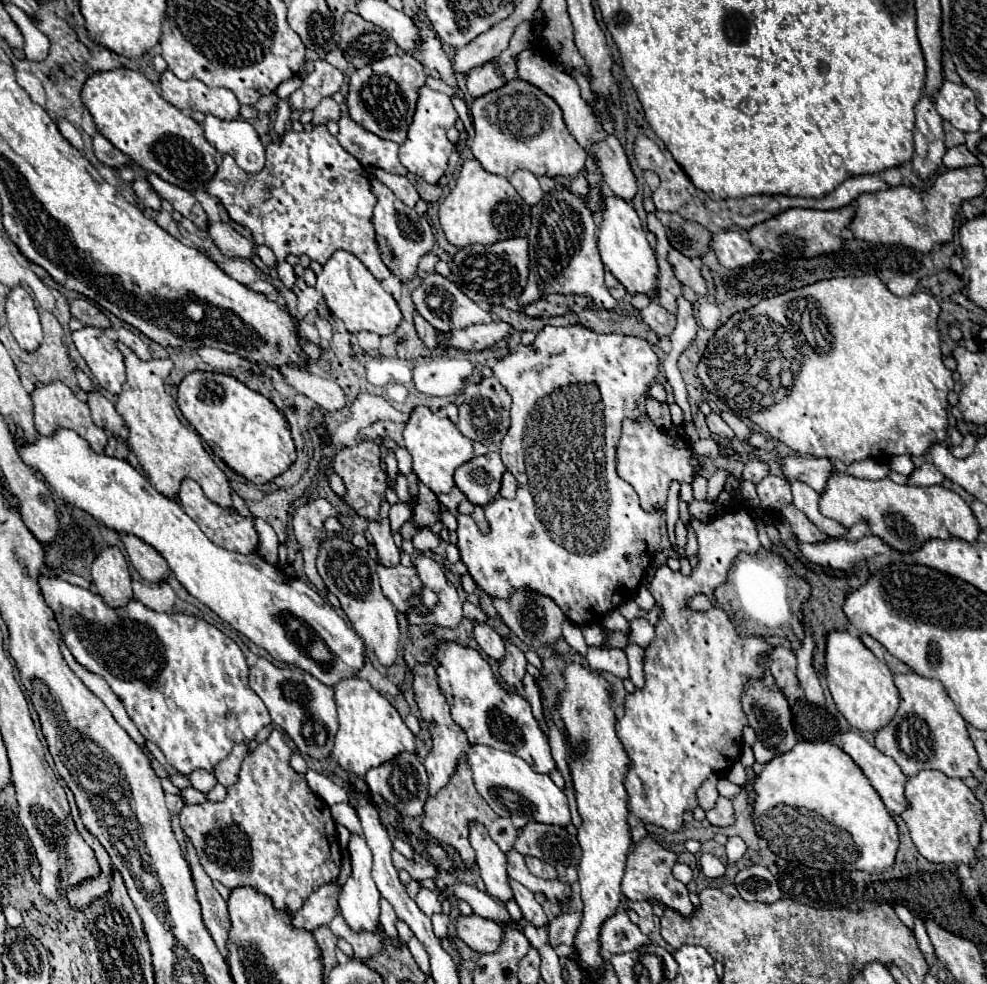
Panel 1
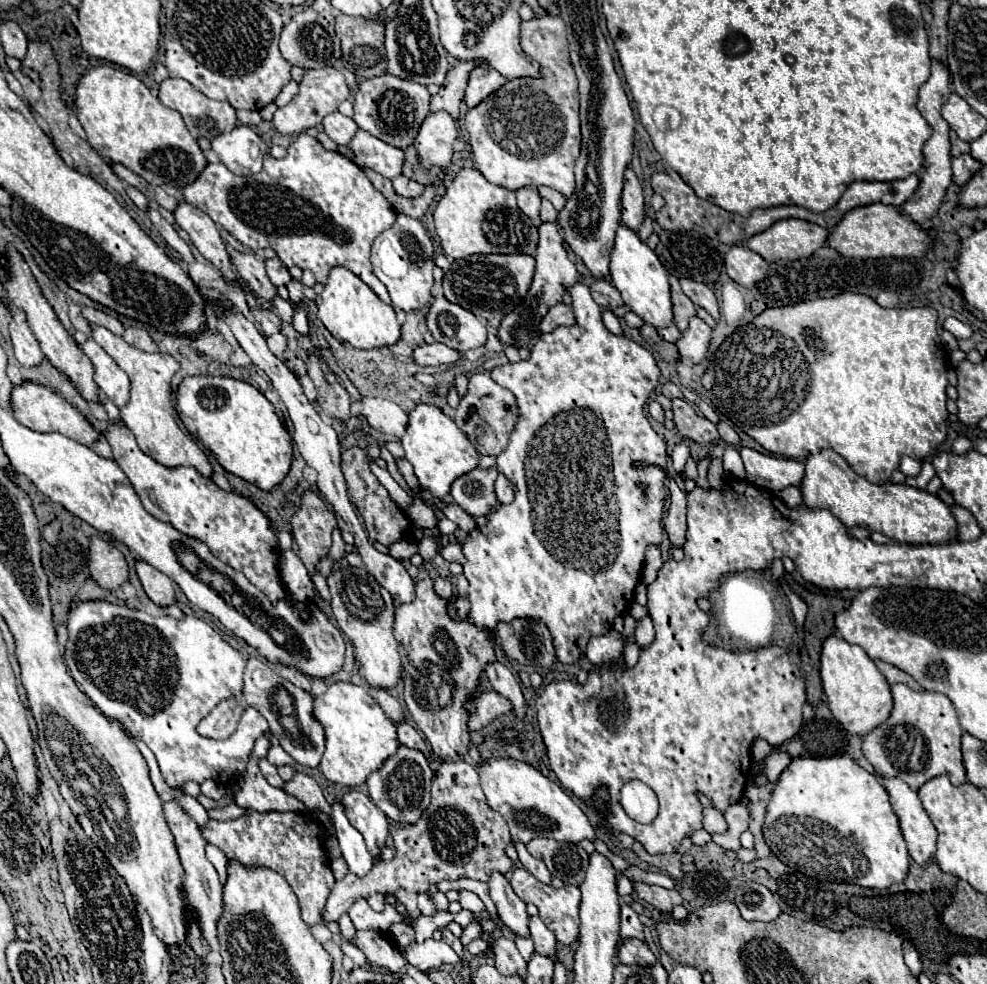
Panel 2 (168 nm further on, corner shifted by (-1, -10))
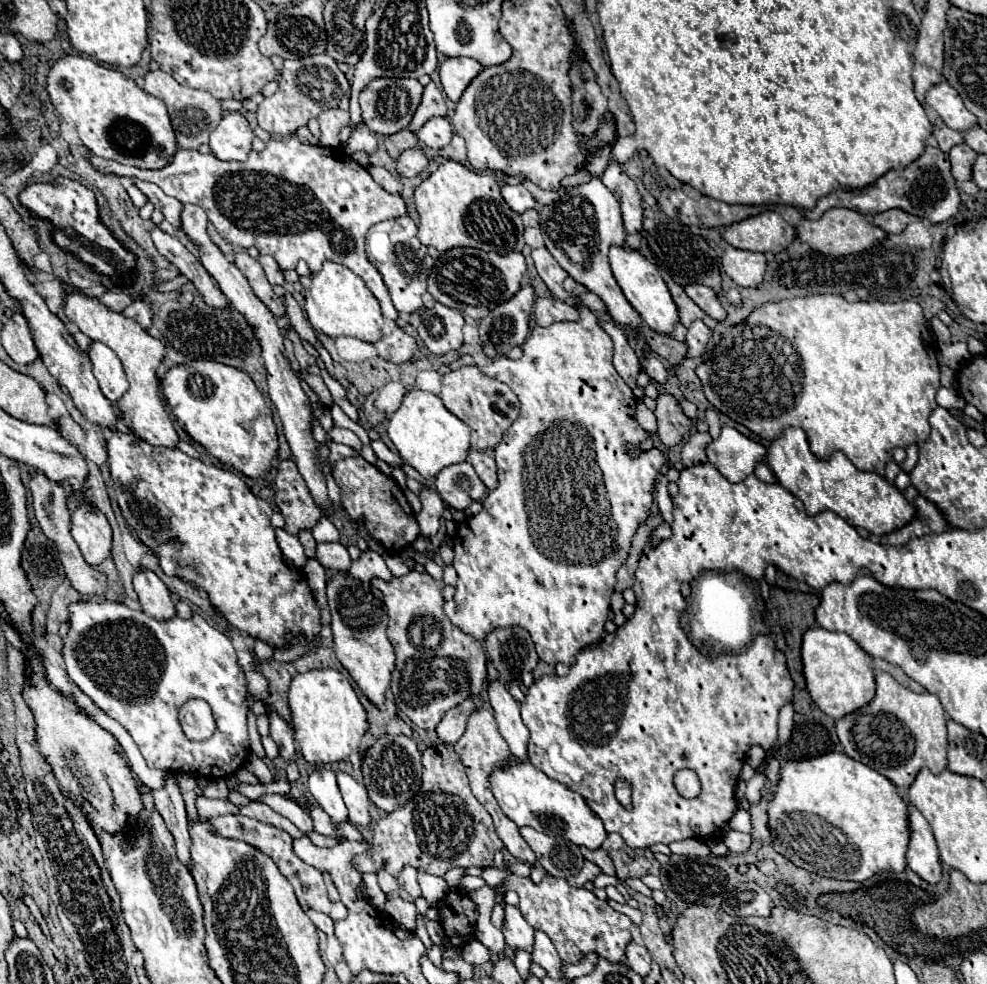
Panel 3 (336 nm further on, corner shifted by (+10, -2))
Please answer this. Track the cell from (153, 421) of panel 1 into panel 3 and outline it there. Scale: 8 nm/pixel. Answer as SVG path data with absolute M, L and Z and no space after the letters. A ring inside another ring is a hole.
M70 287L68 289L68 297L66 297L66 305L64 305L64 313L66 317L78 325L78 329L88 335L94 341L102 341L106 343L122 361L122 367L126 371L128 377L128 391L124 393L124 397L120 401L116 401L116 407L122 413L122 419L126 423L126 427L140 439L148 441L154 447L176 447L178 445L178 433L174 429L174 423L170 419L170 415L164 409L164 403L158 395L160 383L158 383L158 375L156 369L162 363L166 349L162 347L162 343L154 337L150 337L142 327L138 327L138 323L134 323L132 319L126 319L122 313L112 313L106 307L102 307L102 303L98 299L88 299L80 293L74 293Z

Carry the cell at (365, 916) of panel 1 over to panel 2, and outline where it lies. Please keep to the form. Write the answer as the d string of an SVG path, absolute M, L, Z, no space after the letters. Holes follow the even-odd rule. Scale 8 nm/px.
M337 799L331 805L331 819L335 825L335 835L339 841L339 849L343 853L343 859L349 865L349 871L355 873L357 877L363 877L371 871L373 867L373 857L369 855L369 849L363 841L363 835L349 823L343 803Z

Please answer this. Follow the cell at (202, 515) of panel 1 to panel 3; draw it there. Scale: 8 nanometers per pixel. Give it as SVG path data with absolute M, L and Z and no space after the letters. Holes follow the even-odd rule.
M112 431L106 447L122 515L142 541L154 549L166 575L198 583L208 593L212 605L226 615L230 625L274 647L286 645L298 633L304 633L308 639L318 637L320 611L304 575L286 567L282 559L274 527L270 525L272 507L264 499L254 497L236 473L192 459L180 449L154 447L142 439L138 443L132 433L122 431Z

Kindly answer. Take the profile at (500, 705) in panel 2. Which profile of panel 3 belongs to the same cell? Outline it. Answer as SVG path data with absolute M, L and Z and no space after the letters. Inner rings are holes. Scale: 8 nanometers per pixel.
M468 697L464 703L460 703L458 707L450 709L444 719L438 723L436 727L436 733L440 737L442 743L448 743L448 745L454 745L462 735L464 735L464 729L466 729L466 721L470 717L470 713L474 711L474 701L472 697Z

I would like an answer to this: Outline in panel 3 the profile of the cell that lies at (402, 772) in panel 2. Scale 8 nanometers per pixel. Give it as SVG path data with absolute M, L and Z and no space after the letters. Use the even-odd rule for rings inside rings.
M382 735L366 753L362 759L362 773L364 773L364 785L368 789L368 797L372 803L386 813L392 813L394 809L406 805L420 789L420 775L422 775L422 763L420 763L420 751L414 743L414 739L406 735Z

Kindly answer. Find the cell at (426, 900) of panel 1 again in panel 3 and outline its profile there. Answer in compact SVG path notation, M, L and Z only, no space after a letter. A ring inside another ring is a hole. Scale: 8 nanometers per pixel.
M404 867L402 875L398 877L398 883L402 889L406 889L414 899L418 899L422 893L420 893L420 887L418 887L418 881L416 881L416 873L412 867Z

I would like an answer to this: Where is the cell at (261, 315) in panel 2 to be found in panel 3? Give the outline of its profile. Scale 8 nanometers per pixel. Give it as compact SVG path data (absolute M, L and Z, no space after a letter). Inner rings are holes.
M186 203L182 207L182 215L180 215L180 229L186 233L186 237L190 241L194 241L198 245L198 251L200 251L200 263L204 265L204 269L216 279L216 283L220 285L222 293L226 295L226 299L230 301L230 305L240 311L244 315L244 319L248 321L248 325L254 329L254 335L262 347L262 359L264 359L264 367L266 367L266 381L268 381L268 393L270 393L270 399L274 401L276 409L278 409L278 415L282 419L282 425L284 425L284 435L288 439L288 445L292 449L292 455L294 455L294 461L298 465L298 471L300 475L304 477L306 481L306 487L310 489L316 505L320 509L326 509L326 511L332 511L330 507L330 499L326 495L326 479L322 475L322 469L320 469L320 461L318 461L318 443L314 441L312 437L312 409L310 409L310 401L306 397L306 393L302 391L300 387L300 381L298 377L294 375L294 371L290 369L290 361L286 359L286 351L284 351L284 343L282 343L282 335L280 335L280 329L278 329L278 323L276 323L276 317L270 313L270 309L254 295L254 291L250 289L250 283L248 279L244 277L244 273L234 265L230 263L224 253L212 243L210 235L208 235L208 217L204 213L202 207L198 205L192 205L192 203Z

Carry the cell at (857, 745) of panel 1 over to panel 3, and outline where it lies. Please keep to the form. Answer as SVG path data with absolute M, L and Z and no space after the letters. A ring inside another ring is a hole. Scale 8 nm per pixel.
M908 805L908 823L910 823L910 845L908 845L908 867L918 873L928 883L940 881L940 859L936 841L932 835L930 823L924 819L924 815Z

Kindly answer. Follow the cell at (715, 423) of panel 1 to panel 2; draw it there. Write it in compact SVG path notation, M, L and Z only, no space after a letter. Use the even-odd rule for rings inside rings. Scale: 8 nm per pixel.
M673 399L672 411L675 429L683 439L691 439L701 445L719 441L717 427L711 421L707 421L705 417L697 415L697 411L691 409L691 405L685 399Z

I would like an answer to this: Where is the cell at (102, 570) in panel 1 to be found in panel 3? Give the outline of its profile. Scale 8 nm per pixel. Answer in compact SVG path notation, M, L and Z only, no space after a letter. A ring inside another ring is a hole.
M78 505L72 511L72 537L88 565L98 567L112 555L112 529L100 511Z

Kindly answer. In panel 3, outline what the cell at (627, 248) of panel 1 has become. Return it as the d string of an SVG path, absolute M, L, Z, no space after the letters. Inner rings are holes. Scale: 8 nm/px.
M612 245L610 247L610 267L614 273L614 279L618 281L624 297L628 299L628 303L632 305L632 309L644 319L644 323L658 331L658 333L670 333L674 323L678 321L678 311L674 307L672 295L664 283L664 279L660 277L658 269L654 263L650 263L640 251L628 247L628 245Z

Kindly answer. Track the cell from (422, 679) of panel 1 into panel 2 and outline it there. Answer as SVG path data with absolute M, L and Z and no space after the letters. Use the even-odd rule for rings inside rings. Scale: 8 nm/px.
M423 579L415 585L415 599L395 609L395 639L403 657L403 699L417 727L425 733L433 747L435 761L431 769L437 771L441 761L459 757L467 751L469 729L463 703L477 693L481 671L485 665L497 661L493 639L469 621L455 621L447 613L449 601L433 591L433 581Z

